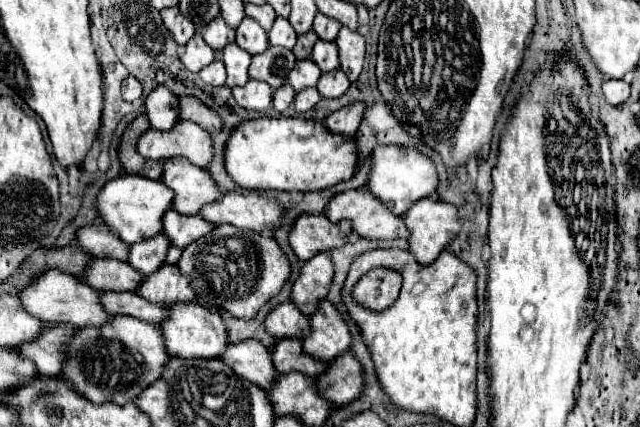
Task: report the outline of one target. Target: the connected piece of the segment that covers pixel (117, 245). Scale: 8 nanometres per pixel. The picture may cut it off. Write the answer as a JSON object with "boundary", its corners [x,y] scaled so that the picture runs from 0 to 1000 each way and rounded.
{"boundary":[[[133,527],[123,536],[123,574],[145,602],[155,607],[202,607],[202,574],[189,564],[180,546],[173,546],[164,527]]]}

